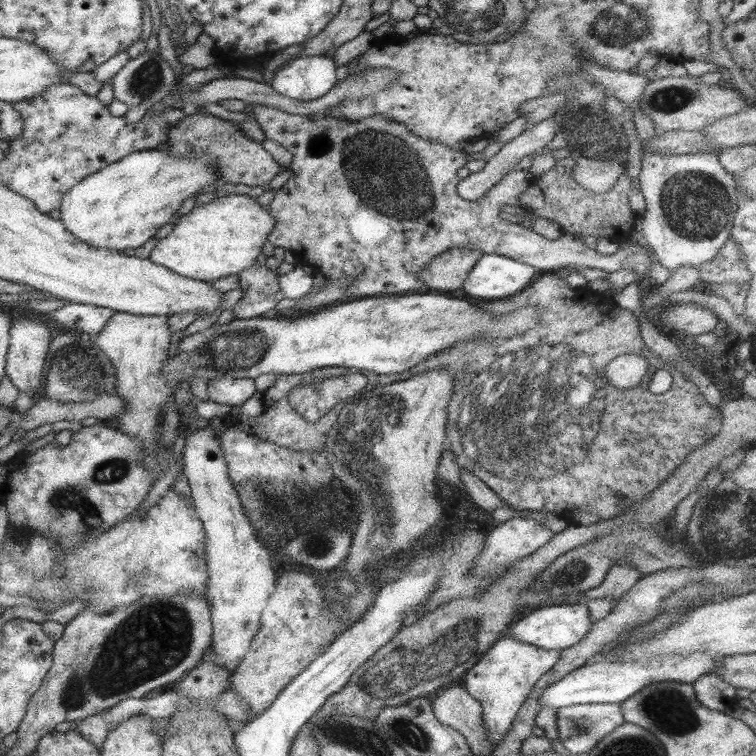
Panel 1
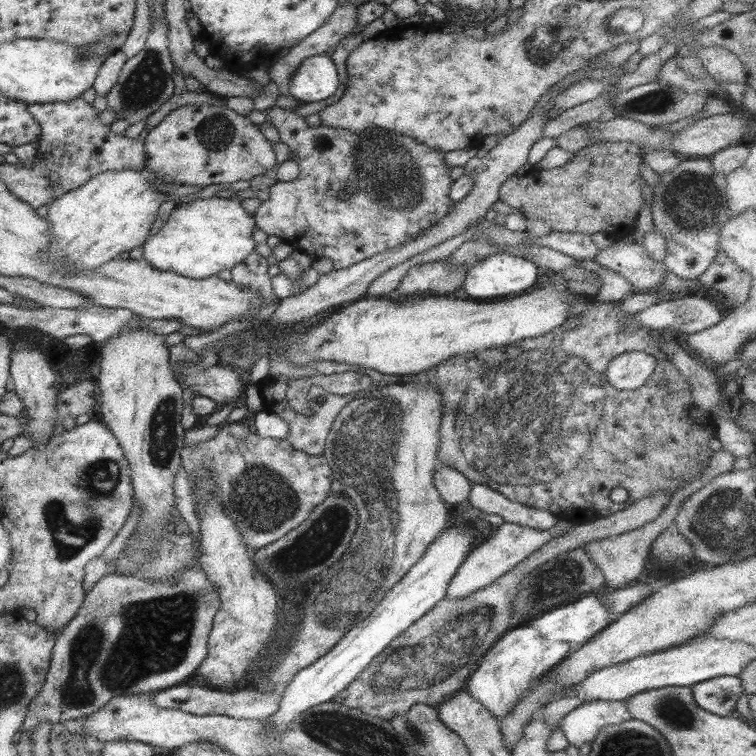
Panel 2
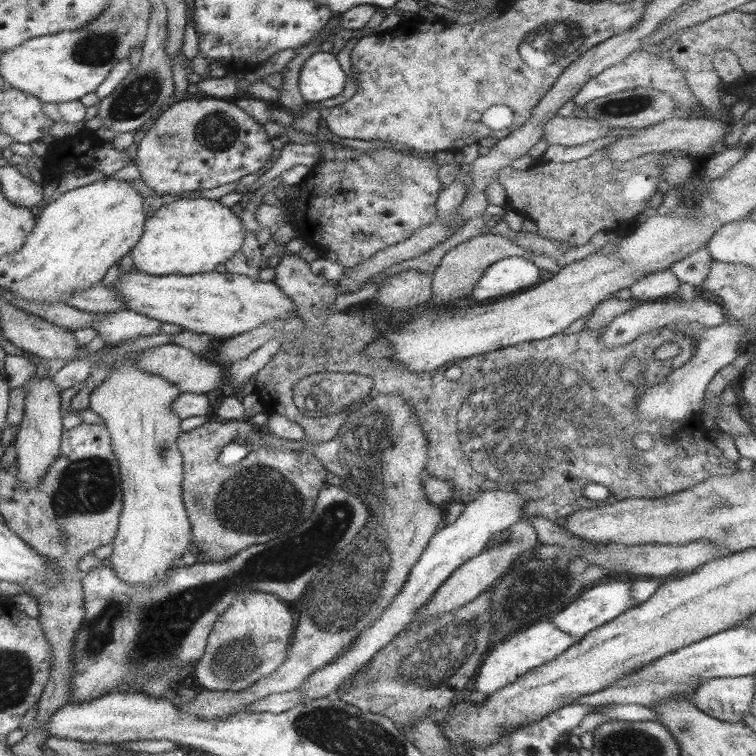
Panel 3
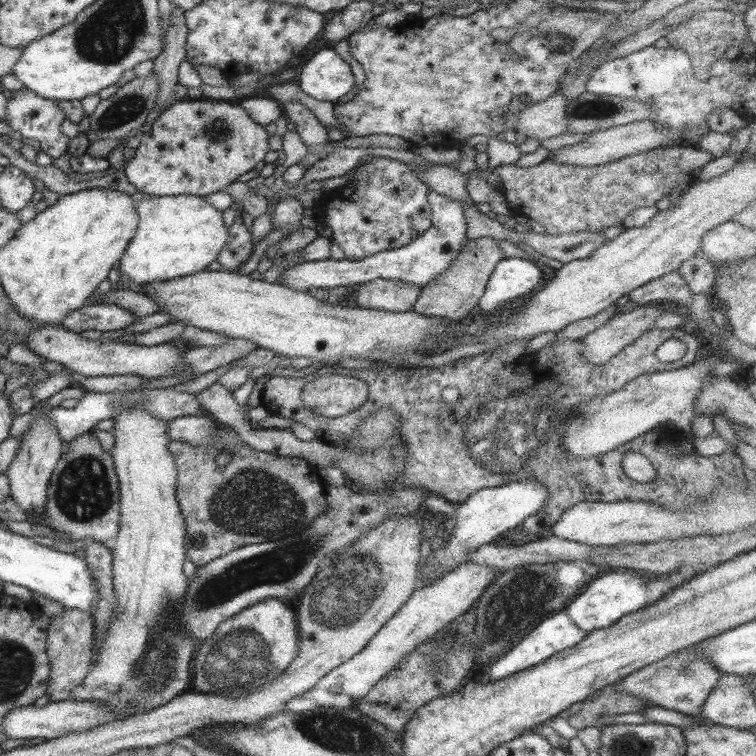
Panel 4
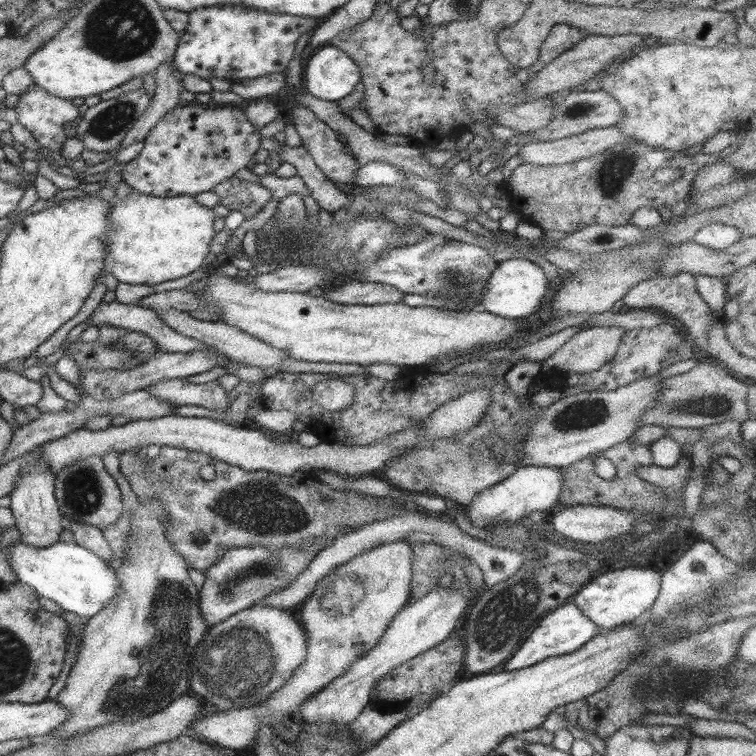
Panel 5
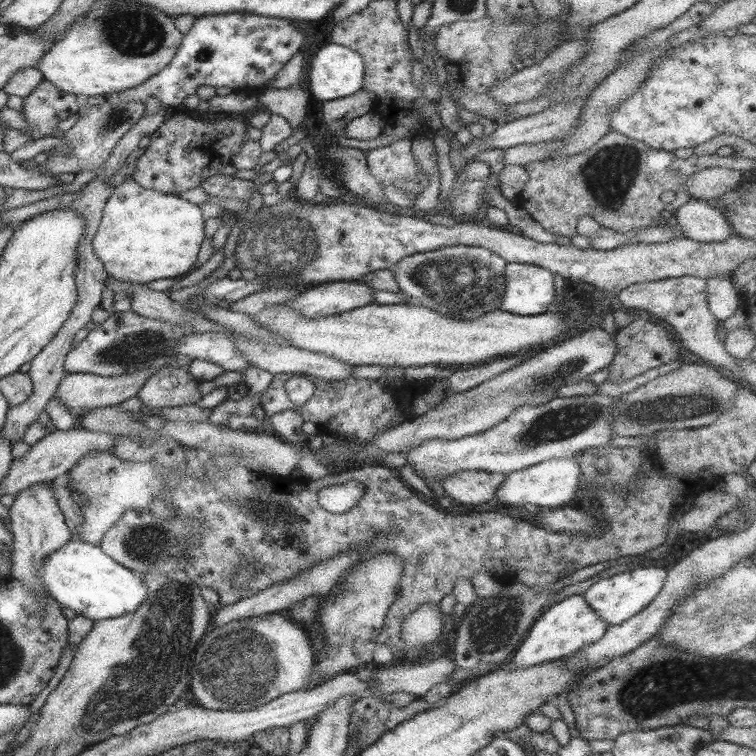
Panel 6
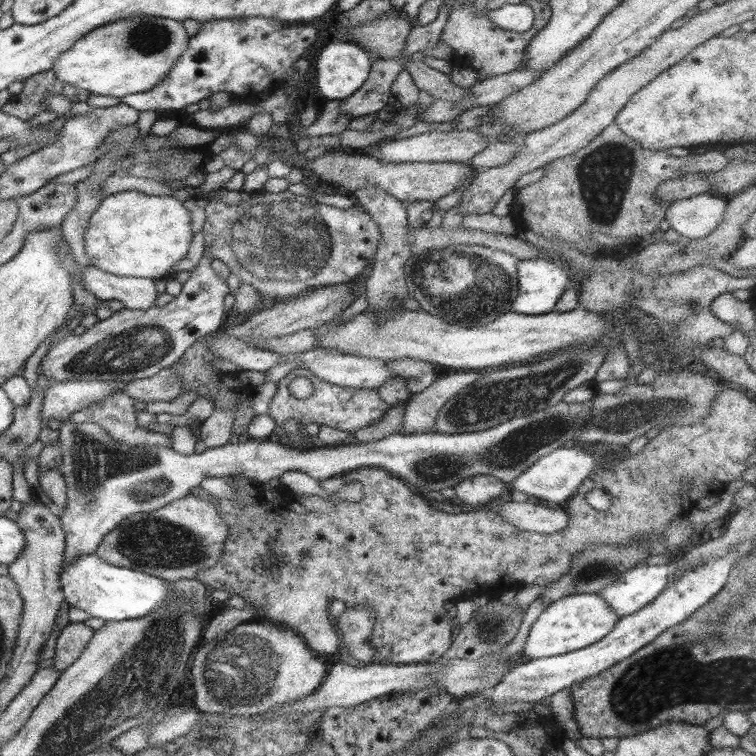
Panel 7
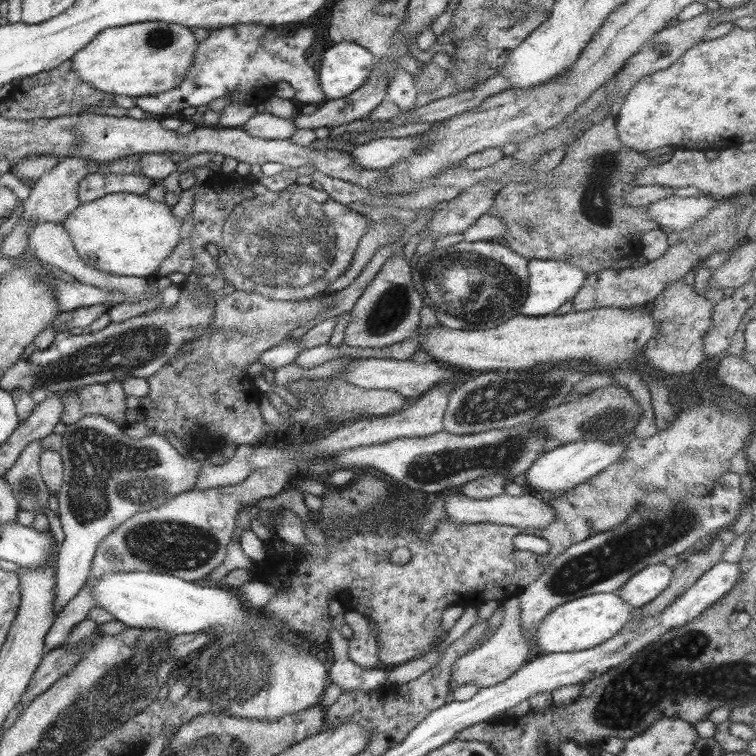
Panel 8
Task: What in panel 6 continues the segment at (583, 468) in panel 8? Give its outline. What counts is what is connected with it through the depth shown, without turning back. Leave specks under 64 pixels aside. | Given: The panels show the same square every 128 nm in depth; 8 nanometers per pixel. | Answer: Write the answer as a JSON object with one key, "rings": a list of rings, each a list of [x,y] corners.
{"rings":[[[577,457],[550,459],[534,466],[523,468],[507,475],[506,480],[497,484],[494,502],[497,498],[506,505],[506,508],[525,507],[532,504],[546,510],[557,509],[574,500],[580,488],[580,465]]]}

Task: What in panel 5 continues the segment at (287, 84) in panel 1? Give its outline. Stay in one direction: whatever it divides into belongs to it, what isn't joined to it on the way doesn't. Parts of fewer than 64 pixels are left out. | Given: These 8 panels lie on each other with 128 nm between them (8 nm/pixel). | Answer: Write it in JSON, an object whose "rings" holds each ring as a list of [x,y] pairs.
{"rings":[[[326,45],[308,61],[303,88],[322,100],[337,102],[361,80],[361,72],[348,53]]]}

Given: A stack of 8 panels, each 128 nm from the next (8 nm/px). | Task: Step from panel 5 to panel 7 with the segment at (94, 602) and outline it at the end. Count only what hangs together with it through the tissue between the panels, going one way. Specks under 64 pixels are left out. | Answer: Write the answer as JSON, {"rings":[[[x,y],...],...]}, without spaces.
{"rings":[[[96,552],[78,558],[74,556],[72,562],[64,560],[60,585],[70,606],[85,610],[92,617],[106,622],[136,620],[156,610],[168,596],[178,598],[176,591],[172,591],[164,579],[100,560]]]}

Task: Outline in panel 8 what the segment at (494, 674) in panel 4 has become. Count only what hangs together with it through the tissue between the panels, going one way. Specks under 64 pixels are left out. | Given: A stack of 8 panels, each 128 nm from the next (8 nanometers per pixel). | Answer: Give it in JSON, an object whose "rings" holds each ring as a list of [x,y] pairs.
{"rings":[[[618,592],[589,594],[576,600],[568,600],[560,606],[556,606],[540,622],[532,641],[533,648],[536,655],[578,652],[595,648],[599,646],[598,644],[616,636],[626,626],[634,613],[635,610],[632,605],[626,603],[618,595]]]}

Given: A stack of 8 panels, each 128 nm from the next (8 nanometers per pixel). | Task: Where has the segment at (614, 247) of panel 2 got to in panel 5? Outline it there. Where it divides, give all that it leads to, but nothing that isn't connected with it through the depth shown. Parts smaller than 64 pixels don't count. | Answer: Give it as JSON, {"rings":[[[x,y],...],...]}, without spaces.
{"rings":[[[680,272],[674,276],[654,276],[651,279],[642,279],[638,285],[632,287],[621,300],[620,305],[624,309],[656,309],[657,312],[672,314],[688,332],[688,341],[695,345],[695,349],[705,350],[708,348],[708,328],[710,322],[719,315],[715,314],[711,308],[702,300],[696,290],[696,281],[693,274]]]}

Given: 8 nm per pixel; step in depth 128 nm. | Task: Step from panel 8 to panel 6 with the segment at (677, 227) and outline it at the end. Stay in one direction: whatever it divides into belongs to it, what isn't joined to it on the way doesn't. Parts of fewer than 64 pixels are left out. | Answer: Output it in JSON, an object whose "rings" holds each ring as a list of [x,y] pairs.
{"rings":[[[691,199],[674,216],[684,237],[696,242],[720,242],[735,234],[724,217],[723,207],[715,202]]]}

